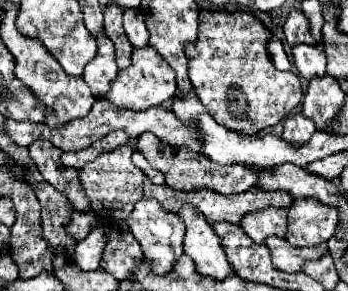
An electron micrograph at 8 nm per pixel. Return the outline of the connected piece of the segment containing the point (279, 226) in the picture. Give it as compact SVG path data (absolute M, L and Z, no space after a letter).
M268 206L268 210L246 214L242 218L240 226L256 244L264 244L268 236L284 236L286 234L288 212L286 212L286 208Z

